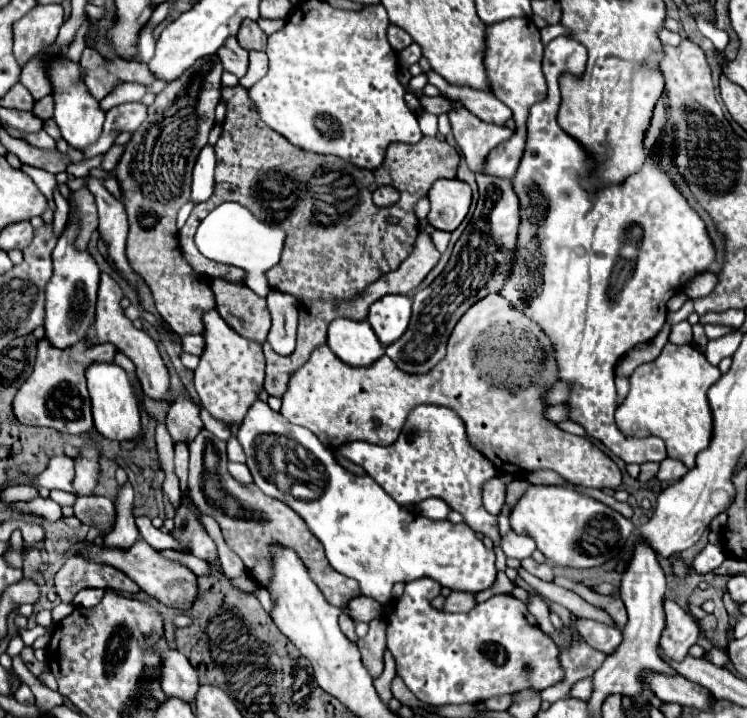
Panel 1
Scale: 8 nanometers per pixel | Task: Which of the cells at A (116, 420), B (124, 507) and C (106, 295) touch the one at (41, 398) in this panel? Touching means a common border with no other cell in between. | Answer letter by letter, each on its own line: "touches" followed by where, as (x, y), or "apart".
A: touches (88, 390)
B: apart
C: touches (102, 342)

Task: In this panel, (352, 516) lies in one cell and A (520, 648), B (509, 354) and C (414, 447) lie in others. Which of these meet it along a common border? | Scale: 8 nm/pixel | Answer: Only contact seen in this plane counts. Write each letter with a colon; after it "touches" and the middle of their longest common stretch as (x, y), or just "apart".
A: touches (428, 577)
B: touches (308, 429)
C: touches (384, 488)

